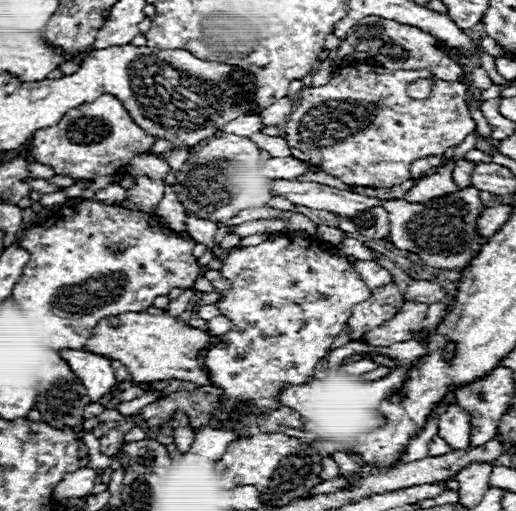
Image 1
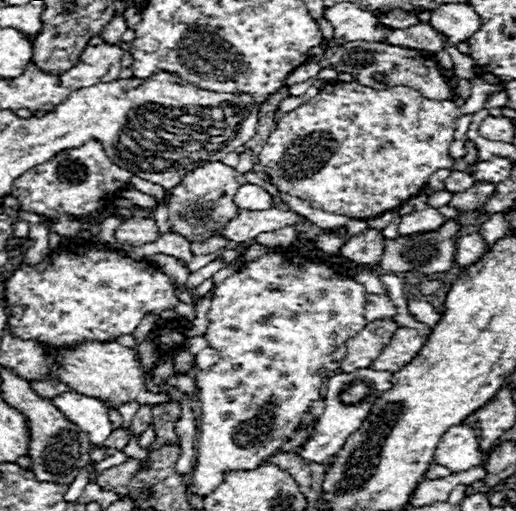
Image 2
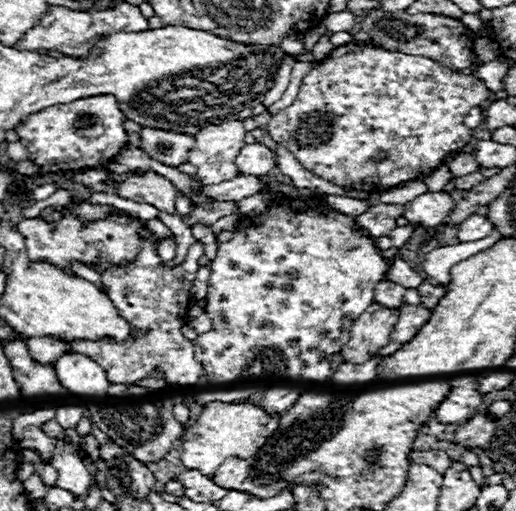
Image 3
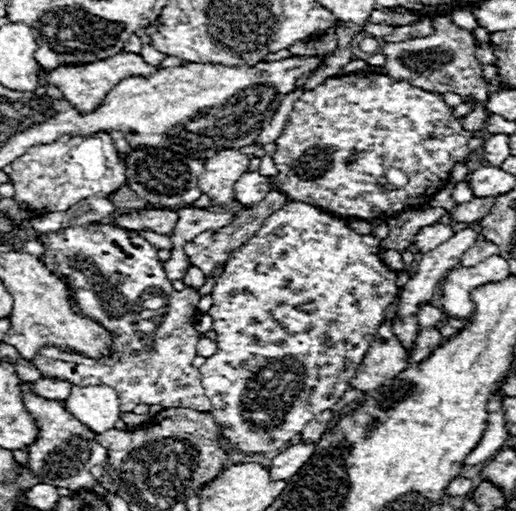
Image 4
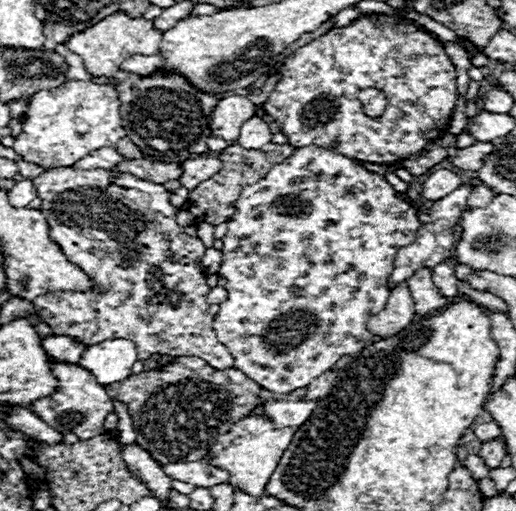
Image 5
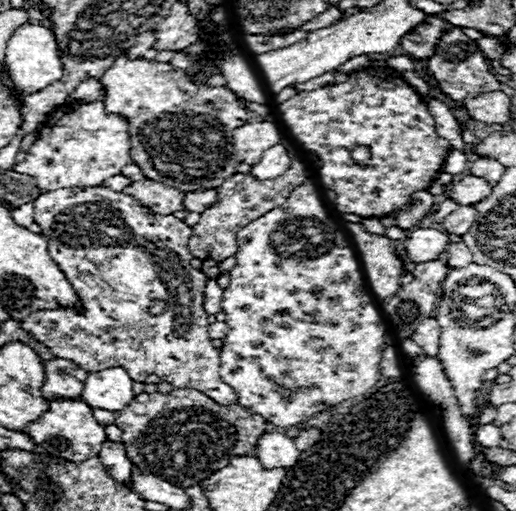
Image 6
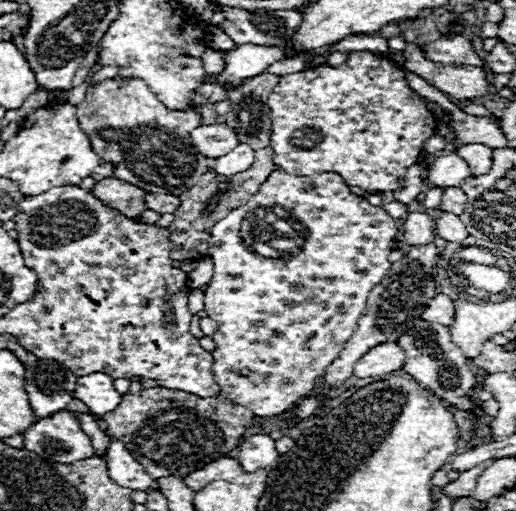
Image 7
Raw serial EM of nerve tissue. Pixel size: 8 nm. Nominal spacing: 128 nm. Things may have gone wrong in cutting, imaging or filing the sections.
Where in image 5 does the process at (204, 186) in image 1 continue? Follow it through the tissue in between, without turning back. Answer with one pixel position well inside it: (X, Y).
(231, 112)

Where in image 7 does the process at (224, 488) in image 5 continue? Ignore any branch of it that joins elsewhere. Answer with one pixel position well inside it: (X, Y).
(181, 498)

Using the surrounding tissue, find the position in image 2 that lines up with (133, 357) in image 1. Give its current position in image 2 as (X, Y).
(127, 393)

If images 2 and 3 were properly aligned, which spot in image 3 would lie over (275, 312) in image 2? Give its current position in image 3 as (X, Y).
(278, 283)

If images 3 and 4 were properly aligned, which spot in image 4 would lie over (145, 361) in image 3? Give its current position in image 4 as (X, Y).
(155, 386)

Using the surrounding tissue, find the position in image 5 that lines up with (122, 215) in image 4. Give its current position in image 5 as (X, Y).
(132, 164)

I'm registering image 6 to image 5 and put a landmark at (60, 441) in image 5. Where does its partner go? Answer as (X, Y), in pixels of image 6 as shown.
(51, 464)

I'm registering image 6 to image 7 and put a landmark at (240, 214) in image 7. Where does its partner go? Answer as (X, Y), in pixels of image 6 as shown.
(268, 216)

